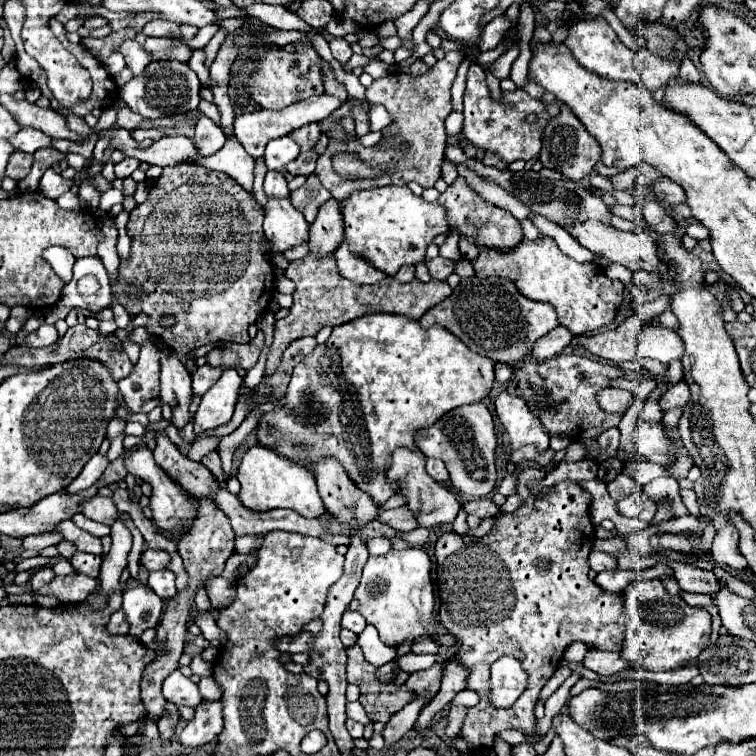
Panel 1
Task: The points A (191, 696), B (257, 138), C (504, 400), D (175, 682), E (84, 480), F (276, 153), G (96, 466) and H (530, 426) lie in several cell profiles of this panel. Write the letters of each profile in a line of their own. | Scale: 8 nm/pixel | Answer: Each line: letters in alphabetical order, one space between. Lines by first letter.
A D
B
C H
E G
F

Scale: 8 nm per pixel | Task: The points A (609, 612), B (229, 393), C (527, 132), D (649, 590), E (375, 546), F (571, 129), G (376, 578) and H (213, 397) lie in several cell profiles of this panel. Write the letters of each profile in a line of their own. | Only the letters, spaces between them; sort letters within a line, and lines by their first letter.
A
B H
C
D
E
F
G

